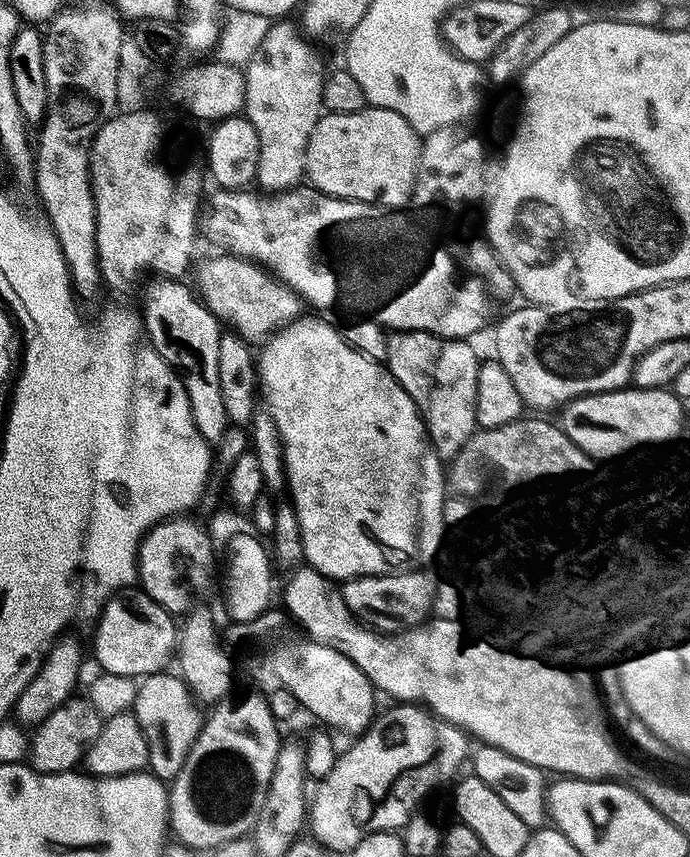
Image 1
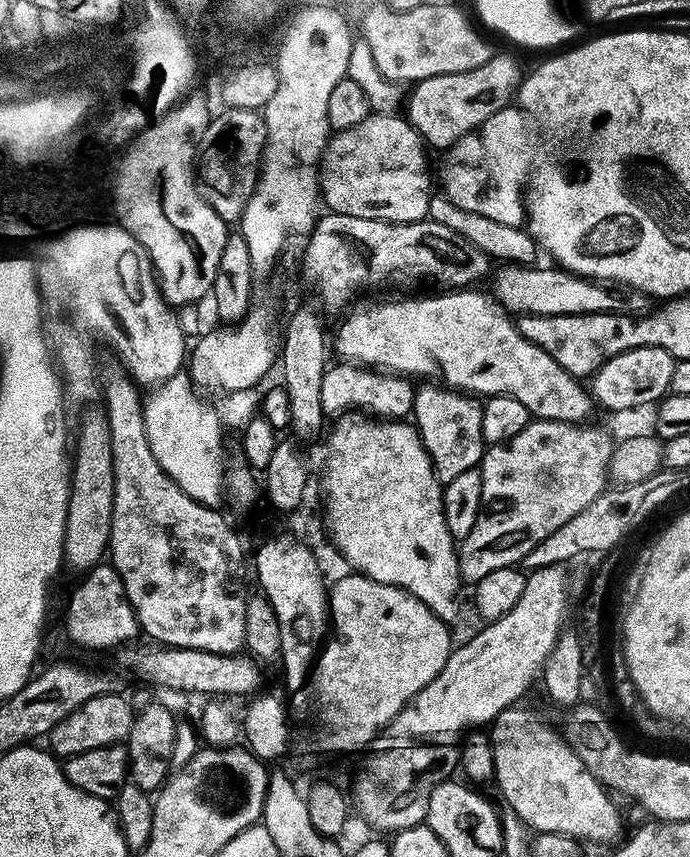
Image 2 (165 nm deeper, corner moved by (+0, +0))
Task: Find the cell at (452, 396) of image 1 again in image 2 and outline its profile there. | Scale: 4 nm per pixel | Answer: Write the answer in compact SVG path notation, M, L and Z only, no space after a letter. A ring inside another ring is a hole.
M424 384L420 387L415 391L412 415L414 426L435 466L436 476L443 485L449 484L466 470L476 468L484 456L486 445L482 434L483 407L475 397L467 393L436 384Z

